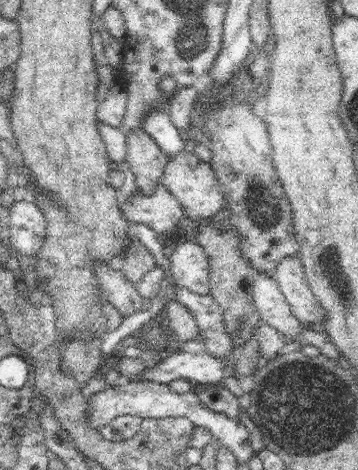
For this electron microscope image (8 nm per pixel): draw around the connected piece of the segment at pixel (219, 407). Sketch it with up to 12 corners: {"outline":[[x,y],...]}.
{"outline":[[225,386],[195,388],[197,400],[231,420],[241,416],[237,398]]}

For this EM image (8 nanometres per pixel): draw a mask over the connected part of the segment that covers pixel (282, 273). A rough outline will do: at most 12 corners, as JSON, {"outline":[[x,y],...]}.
{"outline":[[299,256],[279,262],[277,282],[299,322],[325,322]]}

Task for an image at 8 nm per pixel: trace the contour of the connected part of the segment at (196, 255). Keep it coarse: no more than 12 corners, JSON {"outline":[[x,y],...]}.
{"outline":[[181,242],[169,256],[173,284],[209,294],[207,252]]}

